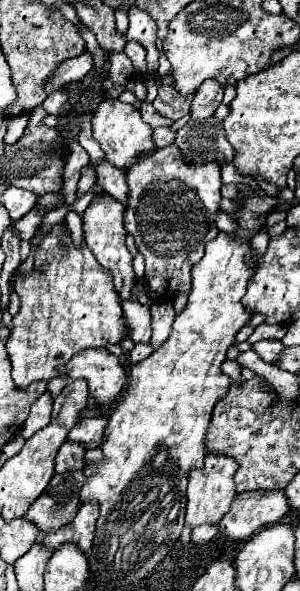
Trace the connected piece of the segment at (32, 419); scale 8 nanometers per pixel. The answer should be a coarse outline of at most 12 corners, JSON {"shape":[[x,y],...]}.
{"shape":[[47,393],[31,405],[21,435],[29,439],[43,429],[51,417],[51,399]]}

